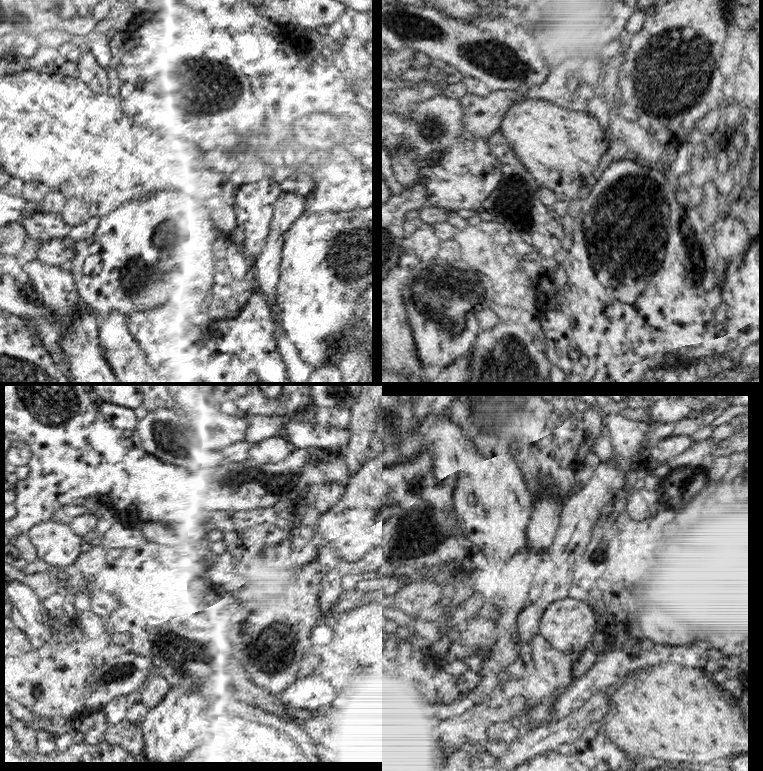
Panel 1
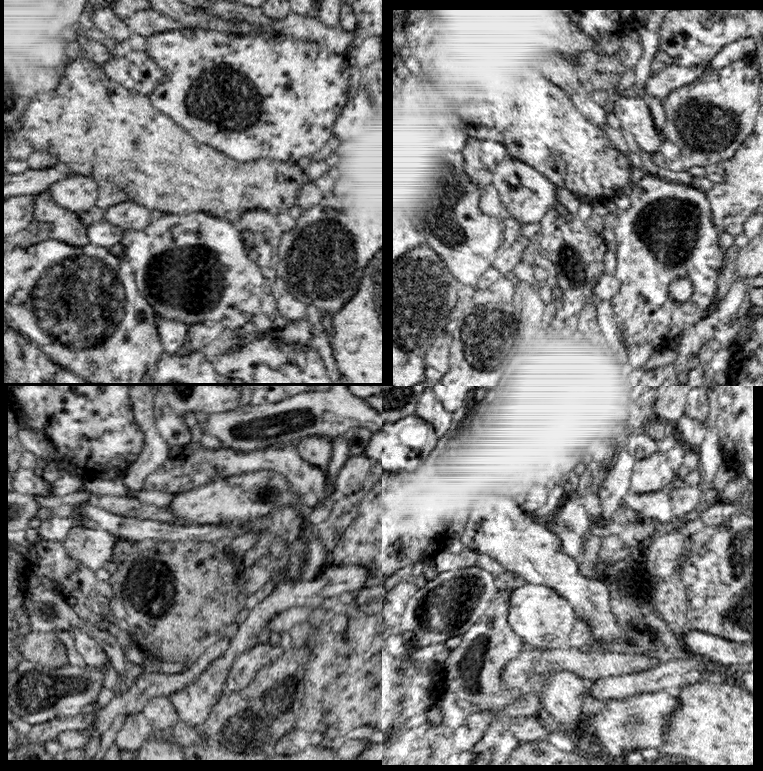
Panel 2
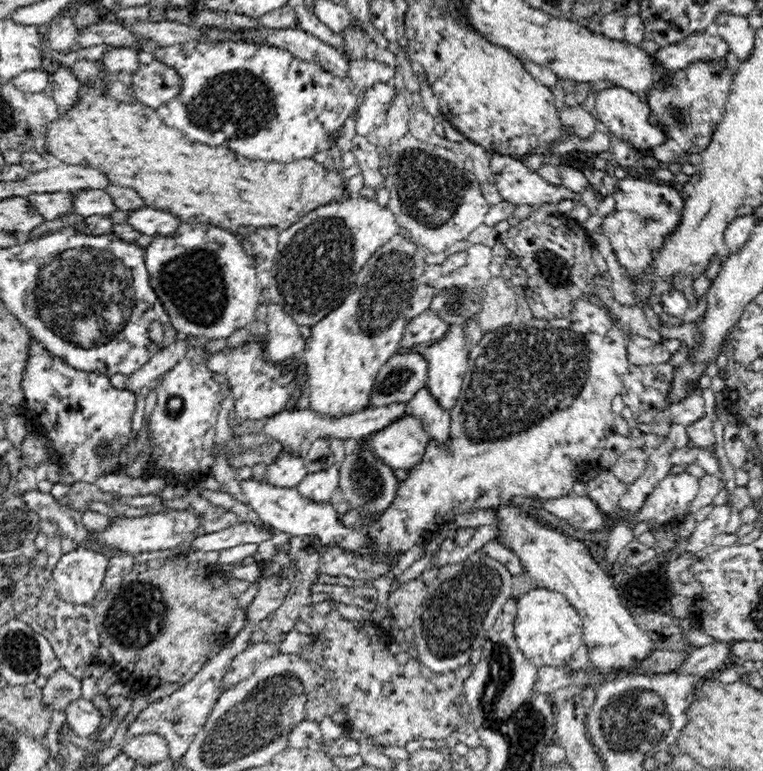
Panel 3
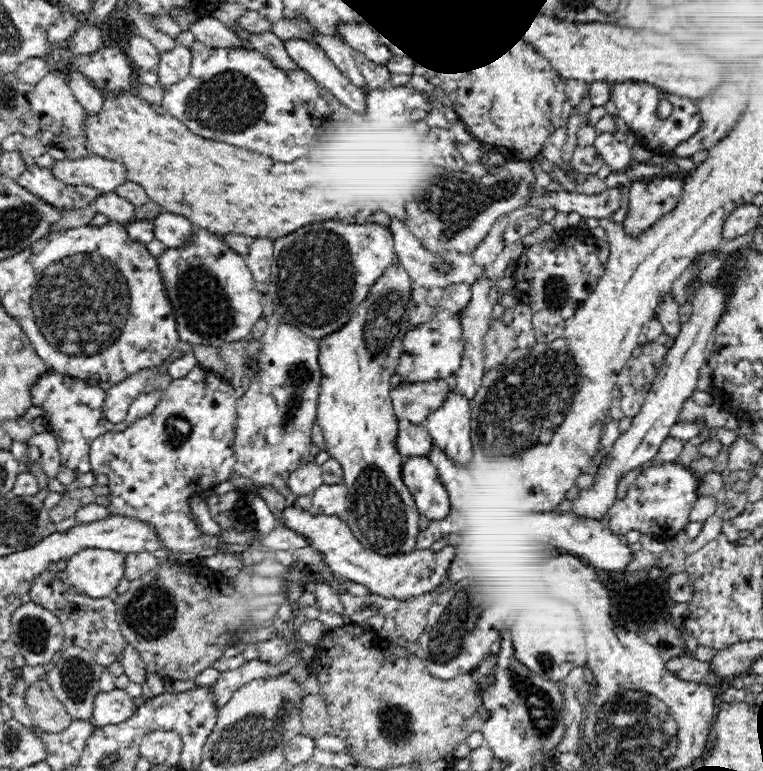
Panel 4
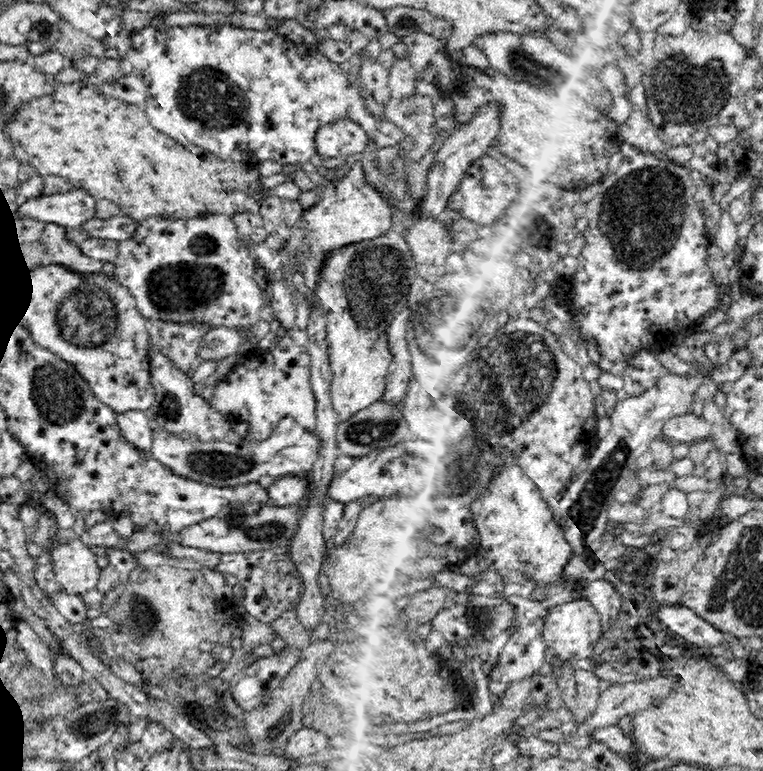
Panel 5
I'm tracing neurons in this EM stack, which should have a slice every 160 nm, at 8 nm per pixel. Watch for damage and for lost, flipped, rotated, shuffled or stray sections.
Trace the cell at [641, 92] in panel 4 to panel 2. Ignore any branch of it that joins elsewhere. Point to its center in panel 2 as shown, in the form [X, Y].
[632, 112]

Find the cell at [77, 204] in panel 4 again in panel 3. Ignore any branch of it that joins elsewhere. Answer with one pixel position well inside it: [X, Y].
[51, 206]

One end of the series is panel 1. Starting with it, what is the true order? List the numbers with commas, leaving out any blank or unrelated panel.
1, 5, 2, 3, 4

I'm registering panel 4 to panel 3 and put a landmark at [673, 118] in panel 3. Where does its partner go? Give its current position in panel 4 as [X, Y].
[689, 109]

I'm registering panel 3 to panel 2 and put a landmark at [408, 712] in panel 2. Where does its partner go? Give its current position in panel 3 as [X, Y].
[431, 721]

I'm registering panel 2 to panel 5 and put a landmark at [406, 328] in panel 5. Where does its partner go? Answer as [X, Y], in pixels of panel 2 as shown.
[447, 338]

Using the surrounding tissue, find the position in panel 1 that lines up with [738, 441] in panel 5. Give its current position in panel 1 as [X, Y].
[730, 460]

